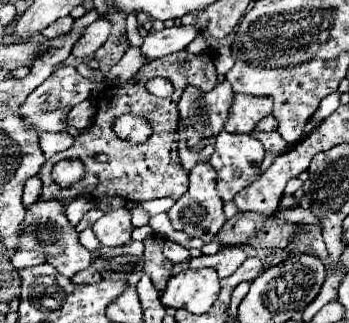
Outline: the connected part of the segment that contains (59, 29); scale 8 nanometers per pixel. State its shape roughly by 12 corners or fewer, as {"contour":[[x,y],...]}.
{"contour":[[70,16],[56,20],[42,32],[44,38],[56,38],[70,32]]}

